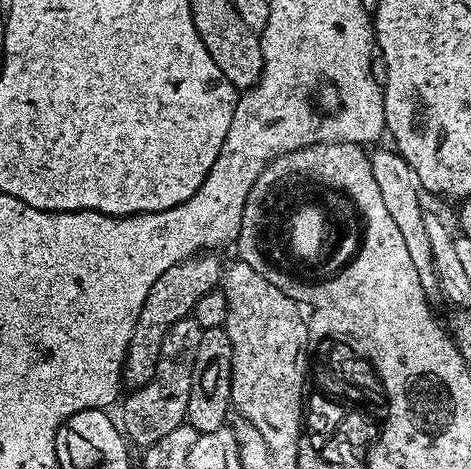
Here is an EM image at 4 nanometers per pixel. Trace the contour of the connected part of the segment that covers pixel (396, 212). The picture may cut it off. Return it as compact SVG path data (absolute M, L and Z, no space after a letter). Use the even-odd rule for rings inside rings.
M392 148L376 149L369 153L369 162L371 175L375 175L375 183L379 183L379 195L383 195L383 204L387 206L387 212L391 214L391 219L395 219L395 227L399 227L403 234L403 244L411 254L411 263L415 263L415 271L419 271L419 283L425 296L430 299L440 298L442 294L431 255L431 239L427 239L427 213L426 210L421 210L422 194L419 192L417 176Z

